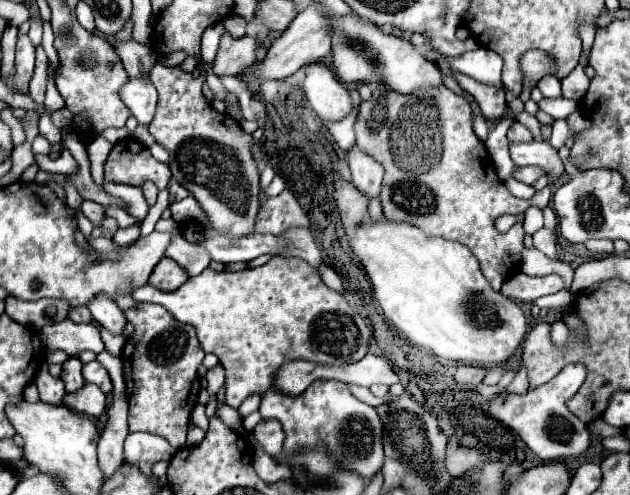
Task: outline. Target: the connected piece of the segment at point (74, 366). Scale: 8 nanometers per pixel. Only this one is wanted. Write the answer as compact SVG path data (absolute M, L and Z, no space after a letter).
M68 358L64 364L62 364L62 382L66 384L66 392L76 392L82 388L84 378L82 378L82 362L78 358Z

